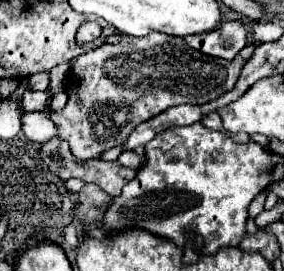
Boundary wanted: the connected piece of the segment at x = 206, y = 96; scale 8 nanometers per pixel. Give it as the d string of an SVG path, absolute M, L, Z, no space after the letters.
M151 32L145 38L135 36L119 36L117 44L103 44L97 50L91 50L79 58L73 60L73 72L71 72L71 92L67 106L59 112L53 112L51 108L51 94L49 92L31 92L27 90L23 94L23 110L25 112L49 112L49 118L57 126L59 138L67 140L71 146L73 156L79 160L93 160L101 158L103 152L109 148L115 148L123 144L129 138L129 132L133 132L139 124L151 120L153 116L161 114L163 110L179 104L205 104L221 94L233 90L241 68L253 54L255 46L245 46L233 60L223 58L211 58L205 56L185 44L179 36L161 36L161 32Z

